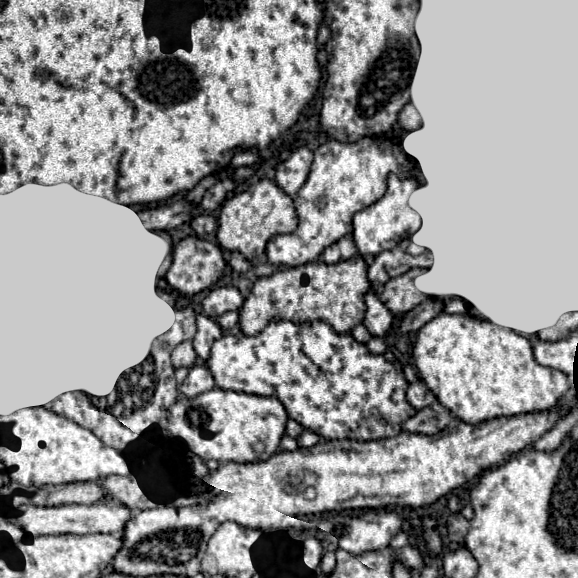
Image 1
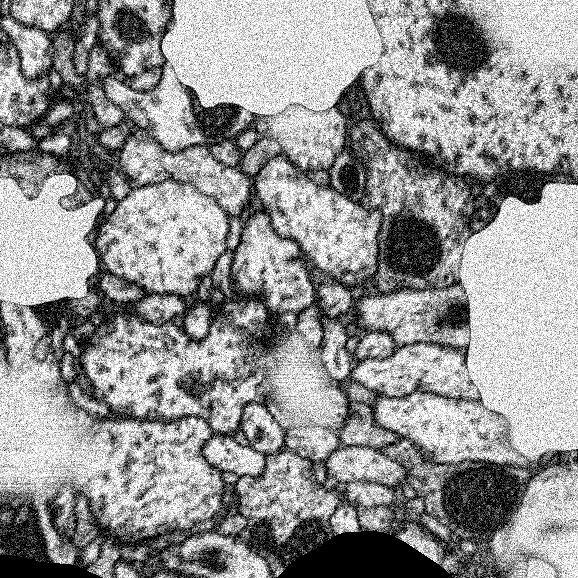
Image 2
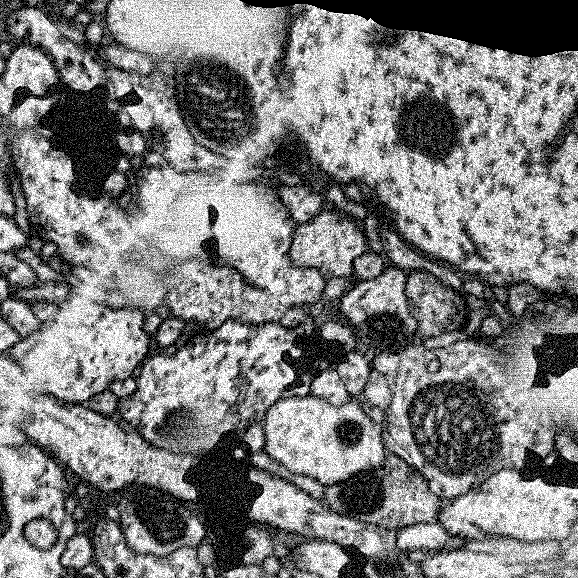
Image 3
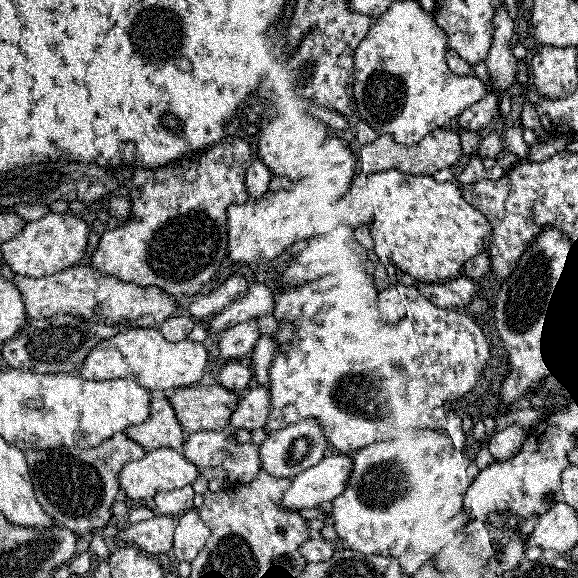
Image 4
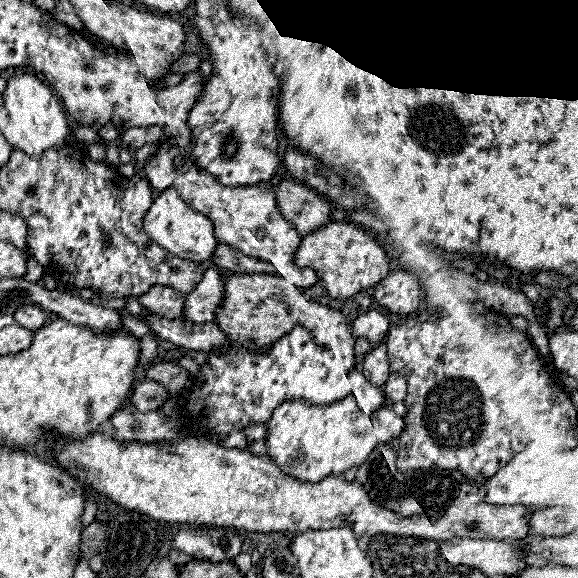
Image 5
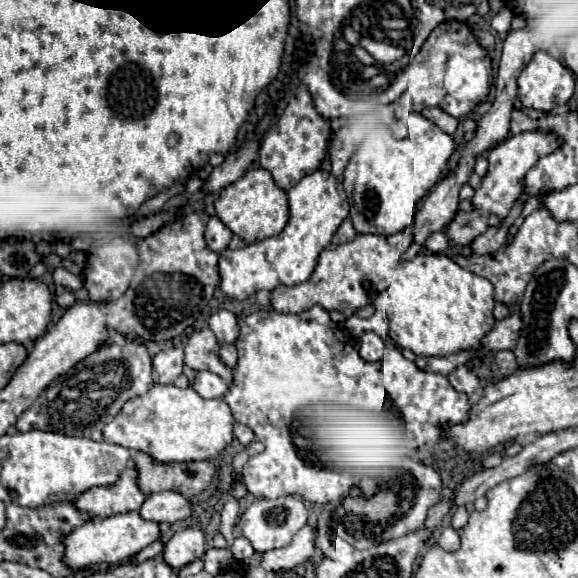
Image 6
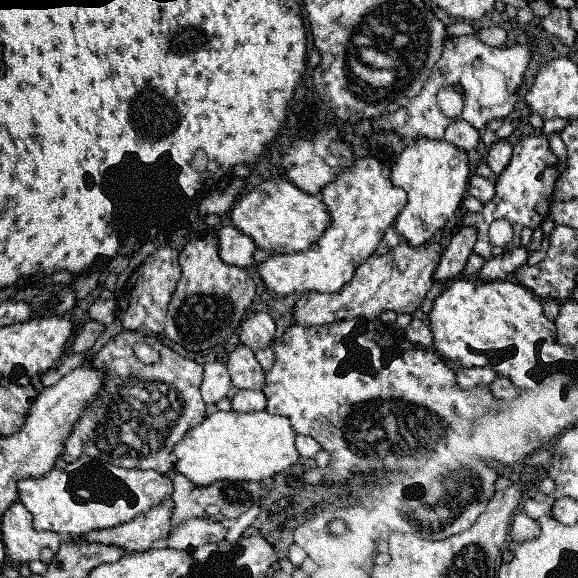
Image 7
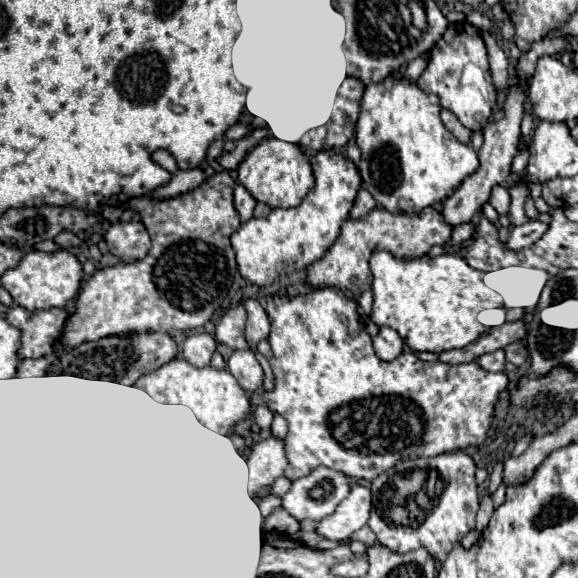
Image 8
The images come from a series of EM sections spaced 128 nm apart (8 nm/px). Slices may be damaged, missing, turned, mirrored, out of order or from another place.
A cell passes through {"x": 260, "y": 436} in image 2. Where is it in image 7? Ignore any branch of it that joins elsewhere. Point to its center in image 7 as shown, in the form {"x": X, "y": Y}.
{"x": 314, "y": 536}

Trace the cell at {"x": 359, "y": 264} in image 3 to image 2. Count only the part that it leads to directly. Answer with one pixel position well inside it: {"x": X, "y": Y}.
{"x": 347, "y": 175}

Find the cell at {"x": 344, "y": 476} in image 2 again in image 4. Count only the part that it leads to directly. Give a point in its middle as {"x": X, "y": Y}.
{"x": 162, "y": 469}

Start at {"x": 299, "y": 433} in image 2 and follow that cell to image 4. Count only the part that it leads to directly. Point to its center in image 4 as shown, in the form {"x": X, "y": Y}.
{"x": 207, "y": 449}

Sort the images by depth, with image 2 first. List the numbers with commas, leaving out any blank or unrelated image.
2, 4, 8, 6, 7, 3, 1, 5

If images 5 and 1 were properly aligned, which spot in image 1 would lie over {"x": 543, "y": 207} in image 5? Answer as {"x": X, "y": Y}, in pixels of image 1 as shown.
{"x": 55, "y": 155}

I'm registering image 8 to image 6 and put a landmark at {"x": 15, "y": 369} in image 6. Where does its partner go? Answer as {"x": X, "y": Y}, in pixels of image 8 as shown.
{"x": 37, "y": 336}

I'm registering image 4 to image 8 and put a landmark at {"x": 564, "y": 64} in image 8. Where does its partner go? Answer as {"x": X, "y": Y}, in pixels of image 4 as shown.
{"x": 568, "y": 1}

